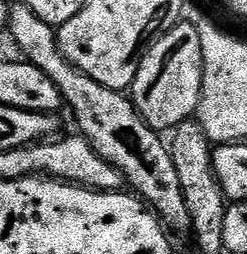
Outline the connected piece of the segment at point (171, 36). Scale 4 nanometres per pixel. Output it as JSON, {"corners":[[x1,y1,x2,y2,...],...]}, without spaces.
{"corners":[[185,19,174,29,164,30,145,52,131,86,131,100,150,127,172,131,196,114,202,87,203,47,199,43,199,31]]}

